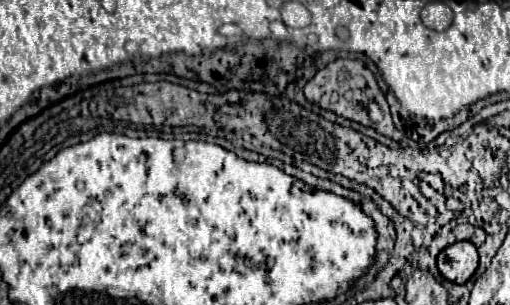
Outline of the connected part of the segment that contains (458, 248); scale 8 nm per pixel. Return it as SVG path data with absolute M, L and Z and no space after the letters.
M457 241L439 255L437 265L445 279L453 283L465 283L475 273L479 265L479 255L475 245L471 245L469 241Z

